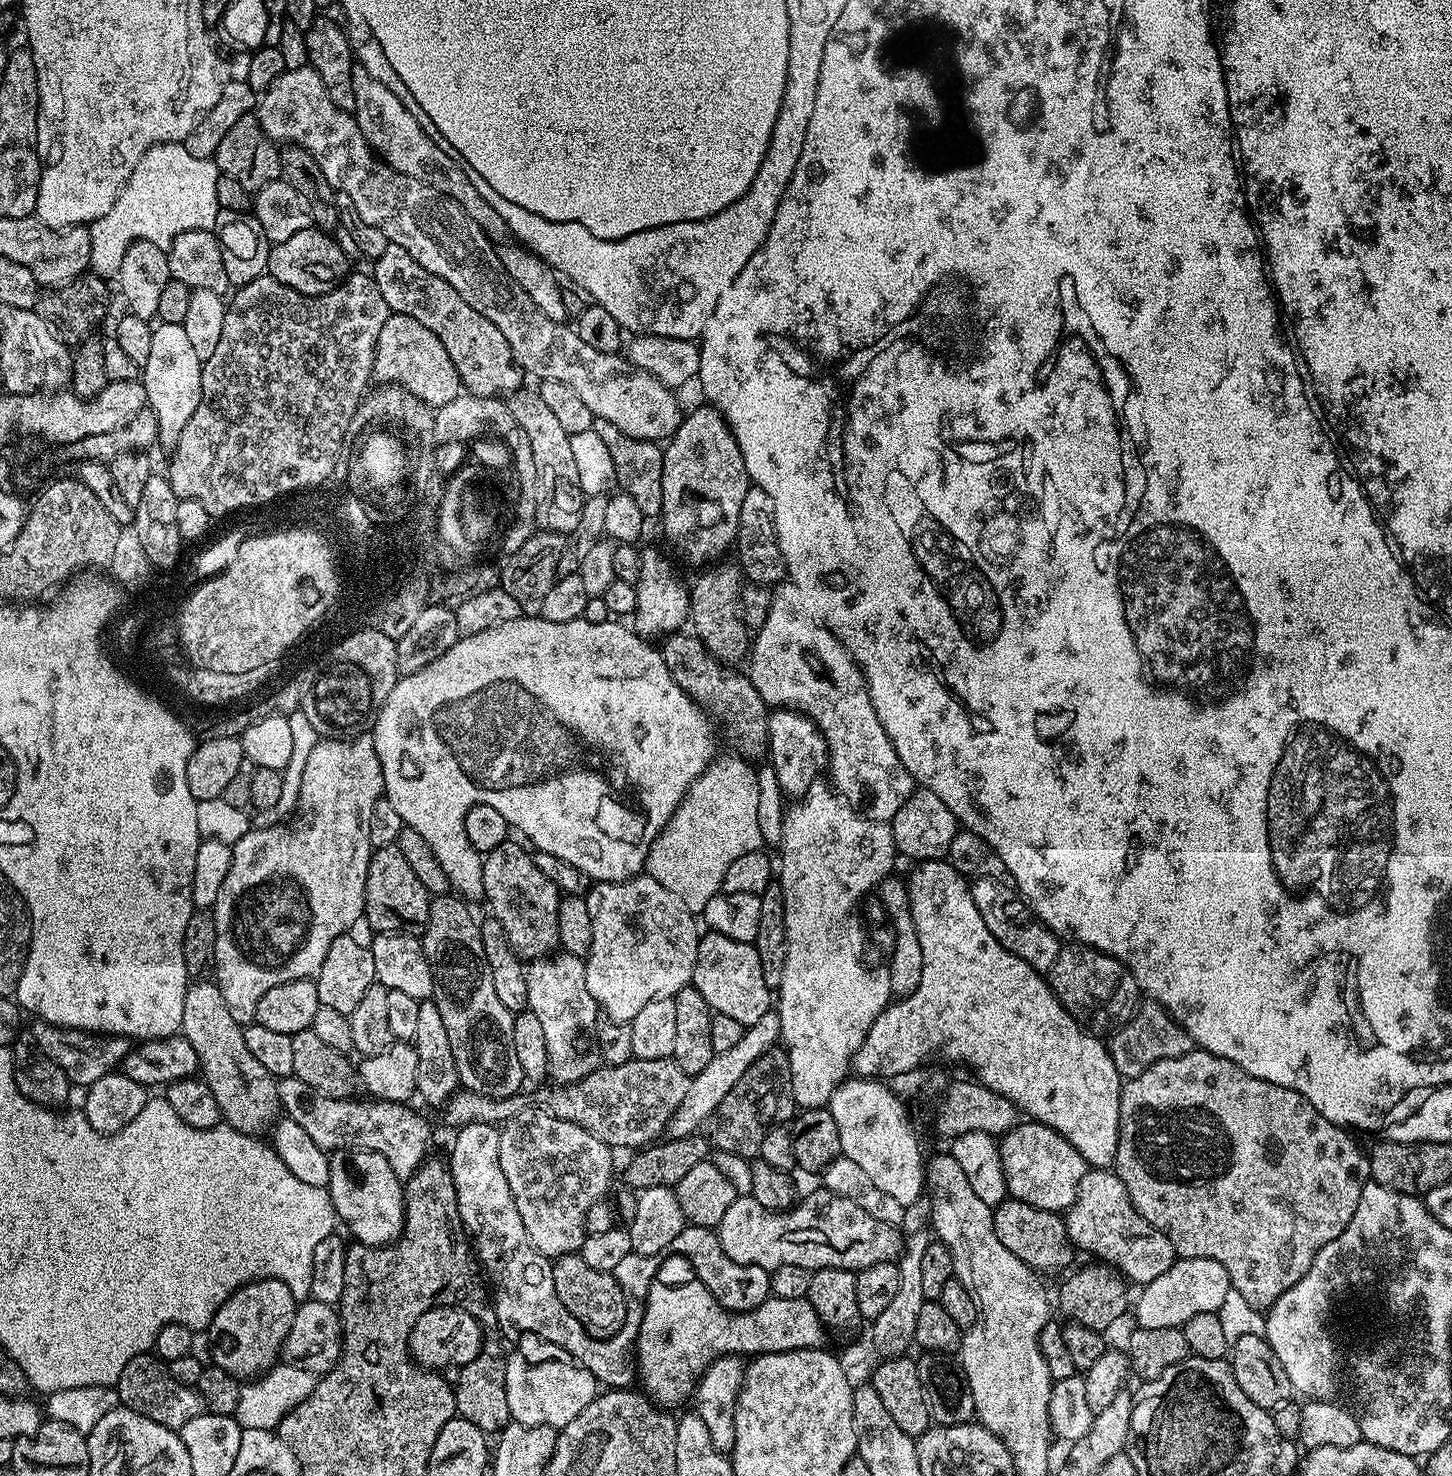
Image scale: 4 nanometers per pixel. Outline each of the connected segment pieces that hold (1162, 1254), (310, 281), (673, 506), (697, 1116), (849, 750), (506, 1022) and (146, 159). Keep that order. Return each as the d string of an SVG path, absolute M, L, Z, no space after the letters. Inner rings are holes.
M1089 1170L1084 1175L1078 1186L1078 1194L1064 1216L1064 1225L1079 1251L1081 1248L1092 1255L1089 1257L1119 1268L1136 1286L1149 1284L1160 1274L1166 1274L1166 1270L1170 1270L1178 1258L1166 1234L1150 1226L1150 1222L1146 1222L1146 1218L1134 1210L1130 1194L1126 1194L1126 1186L1122 1186L1112 1170Z
M315 226L298 230L298 234L286 238L286 242L271 245L268 250L267 275L282 282L282 286L290 286L290 290L298 290L303 296L321 296L334 290L349 272L348 256L343 246L332 234Z
M711 404L701 405L681 419L674 435L663 445L660 516L669 542L686 559L703 565L719 561L720 555L735 545L738 514L750 481L742 450L738 450L726 418Z
M769 1010L762 1014L758 1022L747 1025L742 1034L742 1039L730 1050L718 1052L710 1058L710 1063L699 1072L698 1075L691 1077L691 1092L688 1097L677 1108L677 1112L669 1121L666 1132L673 1140L683 1136L691 1136L701 1131L700 1127L704 1123L711 1121L715 1117L722 1098L730 1094L731 1088L738 1083L738 1078L750 1070L750 1066L758 1058L762 1058L770 1049L777 1047L780 1040L780 1013L776 1010Z
M781 582L771 589L771 593L770 614L766 614L766 622L762 622L762 626L750 640L746 675L752 679L754 690L762 694L769 709L789 708L816 723L818 730L826 738L826 764L827 767L832 767L830 784L834 791L866 819L892 821L894 814L902 810L902 802L906 802L906 798L910 798L914 791L914 781L906 766L902 766L890 738L886 738L886 730L882 730L878 714L874 714L874 702L870 702L868 683L862 670L842 646L840 639L820 623L806 602L806 594L802 594L796 584Z
M456 894L432 896L428 924L422 929L424 953L430 962L434 978L432 1001L442 1014L446 1035L450 1037L450 1050L454 1050L454 1066L458 1066L461 1085L467 1091L491 1100L507 1100L515 1097L516 1091L526 1084L522 1066L514 1046L515 1015L502 1006L498 994L494 994L494 978L490 978L490 962L486 962L486 950L482 950L482 934L477 917L472 917L469 905Z
M183 143L156 144L134 166L130 178L124 183L124 188L118 194L114 206L106 210L102 218L93 220L87 225L90 234L90 268L97 276L116 278L120 275L122 257L126 250L136 240L154 242L154 246L165 250L171 248L178 234L186 234L186 230L212 230L216 226L216 216L221 208L218 206L218 178L221 176L220 167L215 159L194 158Z

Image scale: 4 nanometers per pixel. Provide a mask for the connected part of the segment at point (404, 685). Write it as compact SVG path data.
M521 615L514 622L490 626L490 630L482 630L482 634L461 636L454 646L450 646L450 650L446 650L446 654L442 654L442 658L430 662L430 666L424 666L414 674L401 676L394 690L390 690L390 698L386 698L370 733L378 762L382 762L384 796L390 806L398 810L404 826L418 830L418 834L426 838L430 850L434 850L438 862L442 862L448 887L453 893L468 892L469 901L479 901L484 895L484 862L481 853L470 846L470 838L466 838L466 814L475 804L494 806L494 810L498 810L498 814L502 814L502 818L506 818L515 831L517 828L520 832L528 832L527 843L536 852L549 852L554 854L554 858L562 858L562 862L570 862L570 866L578 866L578 870L587 874L589 881L628 880L645 871L648 851L656 841L657 834L667 826L688 787L708 769L717 755L718 732L703 707L686 695L678 682L674 682L670 670L666 670L663 651L659 647L651 648L648 645L651 643L645 637L624 624L627 623L613 622L611 619L599 624L583 618L570 622L550 622L541 615Z

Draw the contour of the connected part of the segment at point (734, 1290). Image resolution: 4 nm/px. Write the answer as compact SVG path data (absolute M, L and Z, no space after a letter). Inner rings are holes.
M685 1226L682 1234L674 1238L671 1251L685 1256L696 1271L693 1272L695 1279L704 1284L706 1290L710 1290L710 1294L714 1294L714 1298L723 1308L729 1308L732 1312L749 1312L752 1308L759 1306L762 1301L767 1300L771 1293L772 1281L769 1269L734 1262L734 1258L729 1258L726 1250L722 1250L720 1237L713 1229Z

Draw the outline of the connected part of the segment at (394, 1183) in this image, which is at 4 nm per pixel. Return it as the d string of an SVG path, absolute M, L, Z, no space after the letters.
M340 1150L329 1159L328 1165L330 1174L326 1187L332 1199L332 1208L336 1211L337 1221L341 1225L345 1224L356 1235L355 1239L359 1243L369 1246L391 1244L404 1227L404 1184L396 1177L394 1170L390 1170L390 1166L382 1158L382 1154Z

